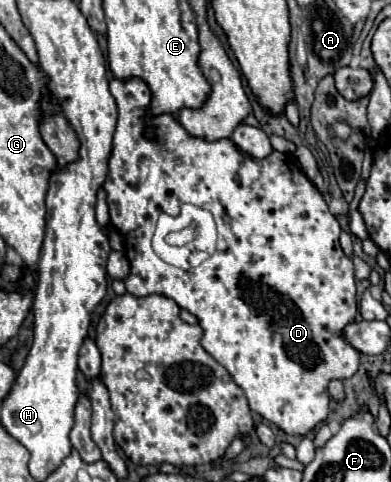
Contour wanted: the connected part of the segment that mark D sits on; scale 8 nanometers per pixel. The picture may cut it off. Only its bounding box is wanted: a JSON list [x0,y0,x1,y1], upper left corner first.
[103,77,359,435]

